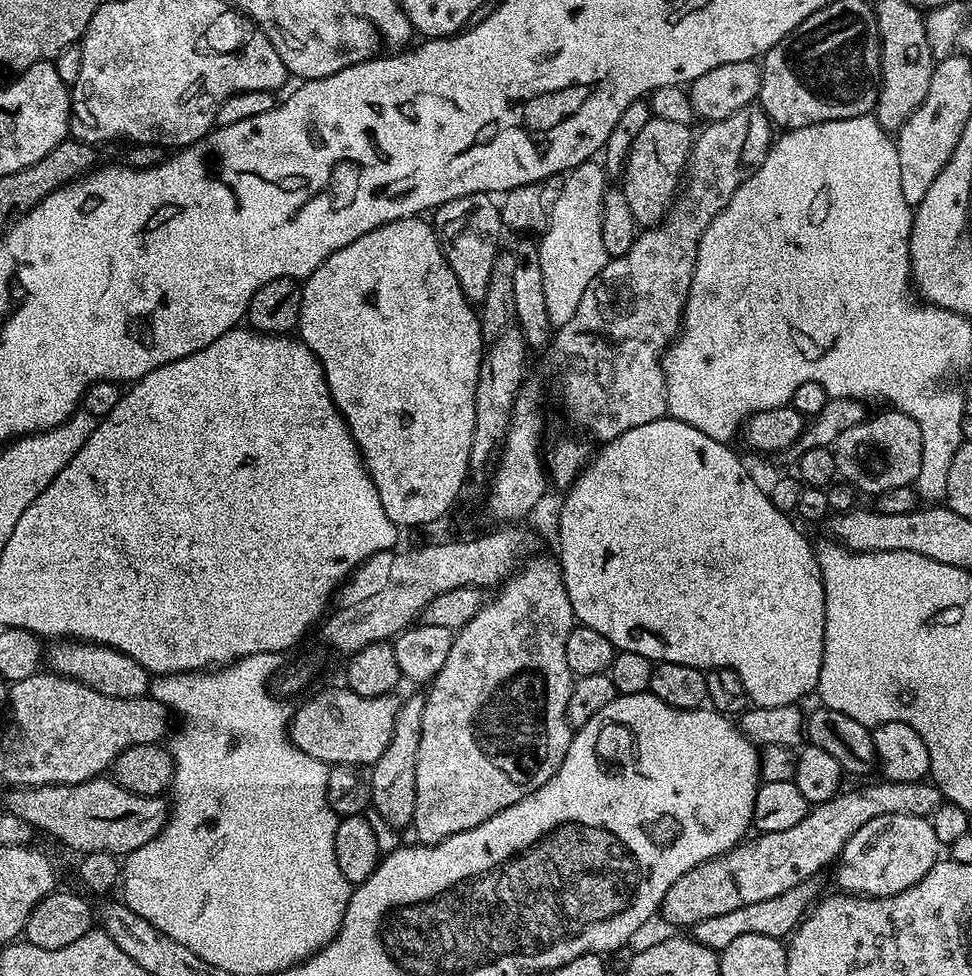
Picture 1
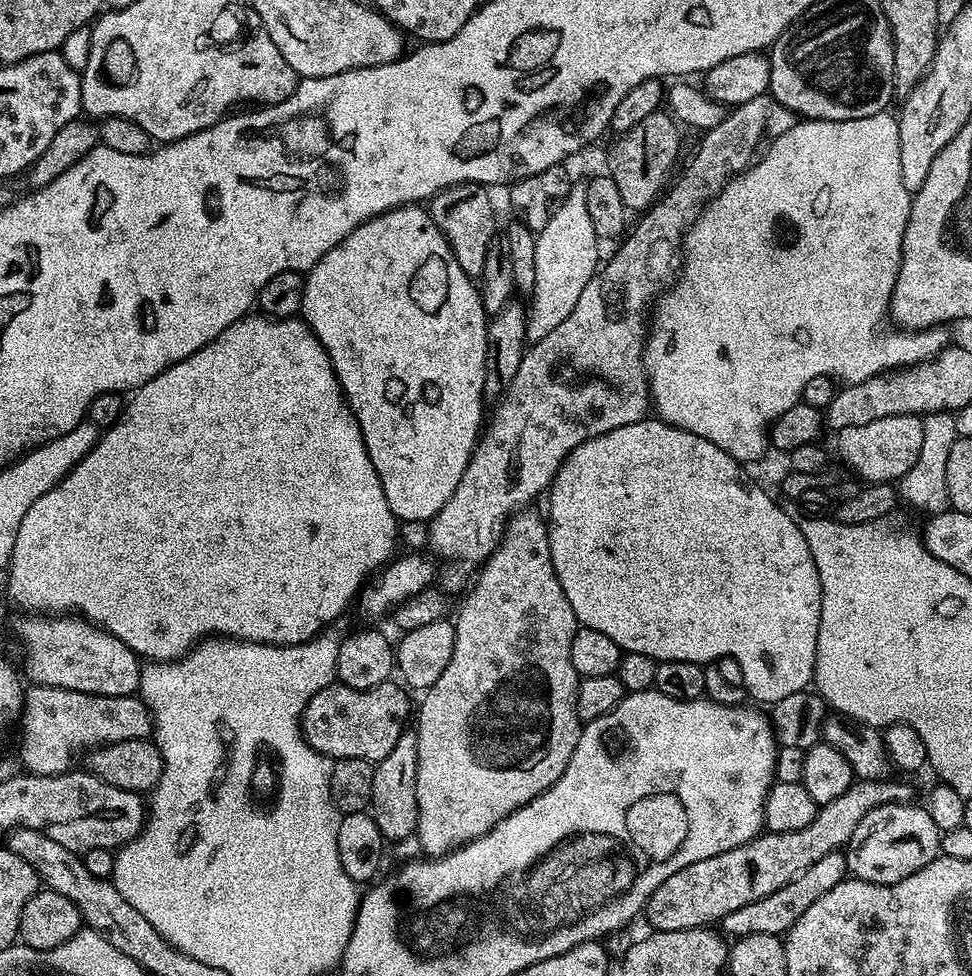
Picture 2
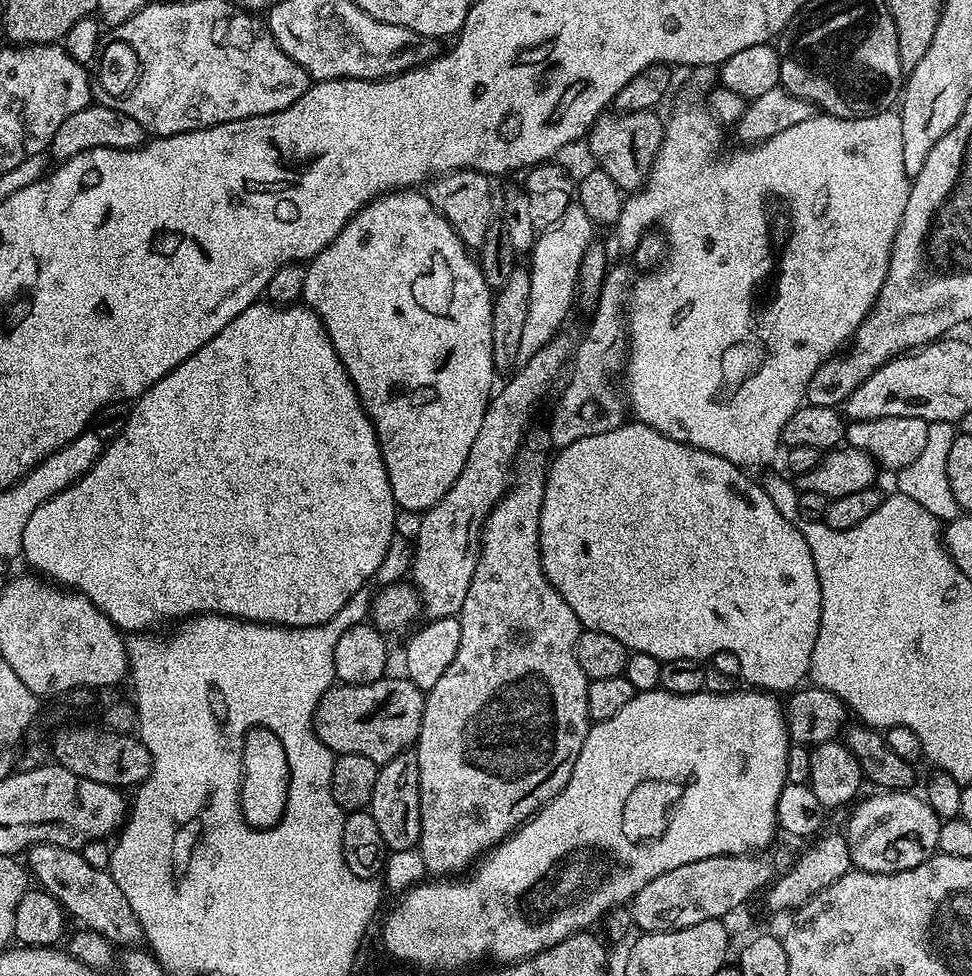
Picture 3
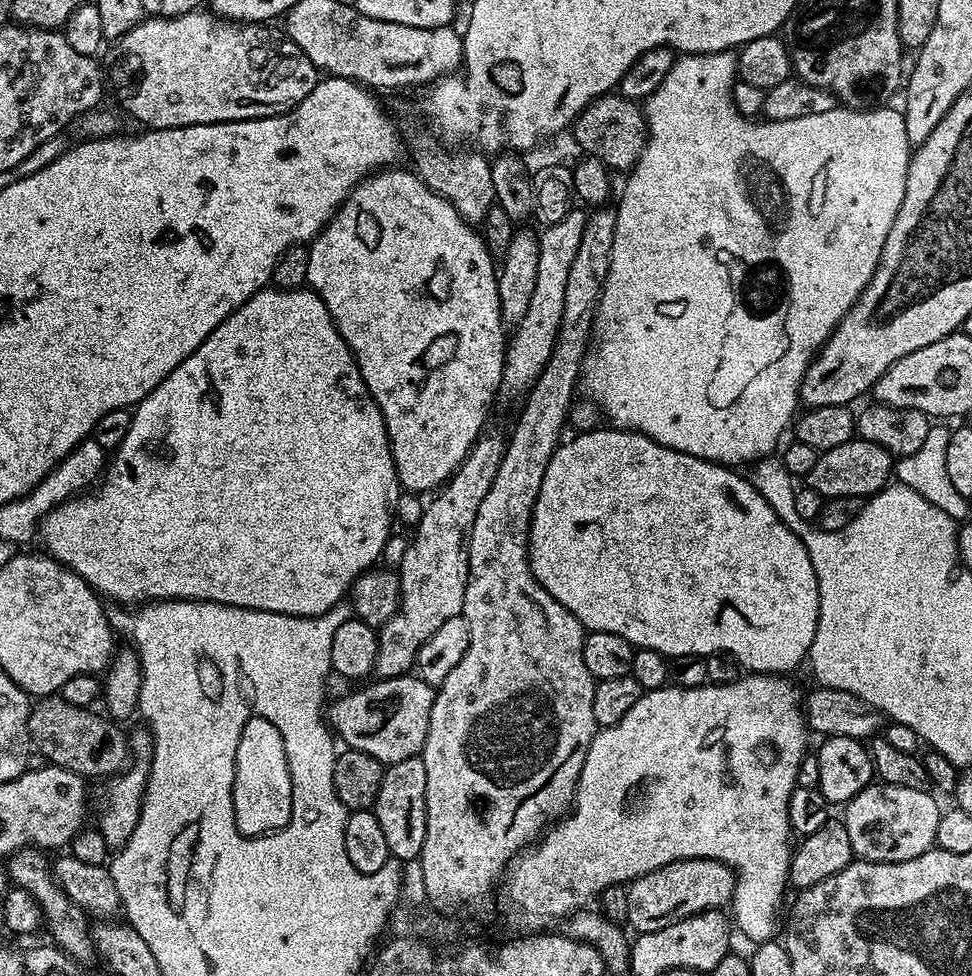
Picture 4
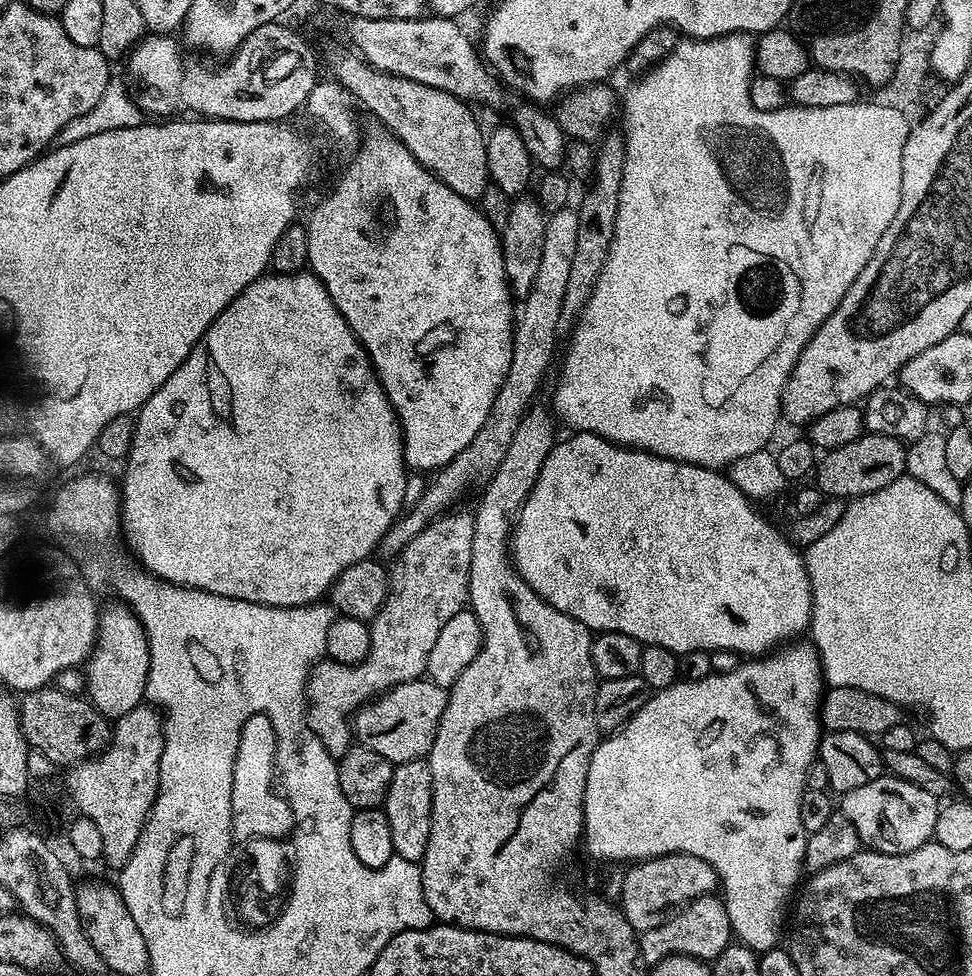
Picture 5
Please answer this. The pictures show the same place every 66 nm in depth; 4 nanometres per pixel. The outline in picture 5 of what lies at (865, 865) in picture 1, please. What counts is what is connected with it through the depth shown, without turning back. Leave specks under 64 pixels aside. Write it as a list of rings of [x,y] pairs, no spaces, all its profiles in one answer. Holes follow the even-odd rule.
[[[882,774],[874,782],[866,782],[866,786],[843,793],[838,808],[850,822],[854,822],[861,845],[882,854],[906,854],[929,843],[934,837],[934,822],[940,813],[937,797],[926,794],[926,790],[902,778],[887,774]]]

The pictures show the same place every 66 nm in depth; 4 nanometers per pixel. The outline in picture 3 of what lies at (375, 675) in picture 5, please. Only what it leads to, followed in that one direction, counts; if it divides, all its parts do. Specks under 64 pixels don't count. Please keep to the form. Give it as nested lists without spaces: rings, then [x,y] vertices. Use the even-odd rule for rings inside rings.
[[[557,338],[549,342],[546,346],[534,354],[530,359],[525,361],[520,367],[517,367],[515,371],[507,377],[508,380],[504,384],[504,389],[497,391],[493,395],[492,399],[488,402],[488,409],[486,414],[482,418],[482,427],[478,430],[478,434],[474,438],[474,446],[470,446],[470,454],[466,454],[466,466],[462,466],[462,474],[458,474],[458,478],[454,478],[454,486],[450,486],[450,490],[446,490],[446,494],[438,501],[438,503],[429,508],[427,512],[423,513],[420,517],[422,522],[422,530],[418,530],[416,539],[414,541],[414,547],[416,547],[416,553],[412,556],[412,577],[410,577],[411,583],[416,589],[416,593],[420,595],[420,602],[422,605],[422,612],[425,617],[437,620],[443,616],[456,616],[462,610],[462,602],[466,602],[466,590],[470,590],[470,578],[474,578],[474,566],[478,562],[480,557],[480,535],[484,532],[484,523],[486,518],[490,514],[490,510],[496,505],[501,498],[504,497],[505,492],[510,487],[510,477],[514,472],[514,465],[517,456],[520,455],[522,445],[525,443],[524,435],[528,432],[528,423],[532,420],[532,415],[536,412],[536,403],[543,398],[548,392],[548,387],[556,380],[556,375],[564,368],[564,363],[568,360],[568,344],[563,338]]]

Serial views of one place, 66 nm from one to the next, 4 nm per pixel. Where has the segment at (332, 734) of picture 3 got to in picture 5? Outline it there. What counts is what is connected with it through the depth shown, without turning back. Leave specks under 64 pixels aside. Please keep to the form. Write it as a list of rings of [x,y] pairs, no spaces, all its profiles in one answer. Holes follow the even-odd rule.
[[[421,678],[402,682],[388,692],[383,692],[375,700],[369,700],[354,717],[354,740],[361,748],[369,748],[382,758],[386,758],[394,766],[411,760],[423,760],[432,749],[434,734],[438,730],[438,722],[442,722],[442,710],[446,710],[448,689],[435,684],[433,680]]]

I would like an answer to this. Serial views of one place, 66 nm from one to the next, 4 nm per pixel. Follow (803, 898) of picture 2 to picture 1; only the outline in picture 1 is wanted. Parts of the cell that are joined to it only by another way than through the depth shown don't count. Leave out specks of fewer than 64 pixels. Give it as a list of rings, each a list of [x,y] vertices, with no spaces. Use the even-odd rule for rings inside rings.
[[[813,878],[786,890],[786,894],[778,894],[778,898],[766,898],[766,902],[754,902],[750,906],[742,906],[738,910],[730,910],[730,914],[714,914],[714,918],[706,918],[702,922],[691,925],[690,935],[702,946],[710,946],[715,952],[723,952],[734,938],[742,934],[766,934],[777,938],[791,937],[806,913],[813,907],[816,895],[820,892],[819,879]]]

